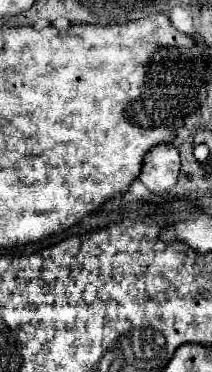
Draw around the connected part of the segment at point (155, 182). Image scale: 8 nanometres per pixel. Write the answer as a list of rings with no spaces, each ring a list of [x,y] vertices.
[[[159,145],[145,155],[139,181],[151,191],[169,191],[179,177],[179,149],[173,145]]]

